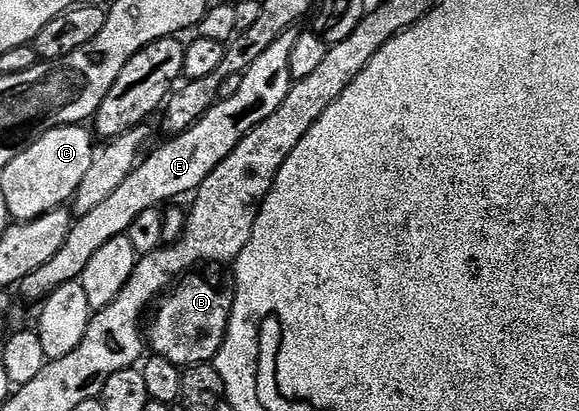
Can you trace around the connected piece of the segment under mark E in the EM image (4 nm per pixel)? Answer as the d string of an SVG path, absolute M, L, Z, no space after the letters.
M297 29L284 32L284 36L272 43L272 48L266 49L256 64L252 64L252 68L248 68L242 75L236 96L215 102L200 121L192 124L192 128L183 134L173 135L166 140L170 142L164 143L159 150L151 149L130 173L128 180L124 180L124 184L120 184L120 188L108 196L108 200L92 208L92 212L81 215L71 225L68 240L64 240L60 252L56 252L56 256L52 256L44 268L36 268L32 276L24 276L20 283L23 296L38 304L56 292L60 284L79 281L84 268L88 268L88 260L92 260L92 256L96 256L97 250L104 248L108 240L126 234L132 220L136 220L140 212L156 210L163 204L173 203L181 194L193 195L200 183L214 171L216 164L220 164L220 160L224 160L228 152L232 152L232 148L236 148L236 144L240 144L240 140L244 140L244 136L256 128L256 124L268 120L268 116L272 116L272 112L284 104L284 96L288 96L292 85L290 61L298 35Z

